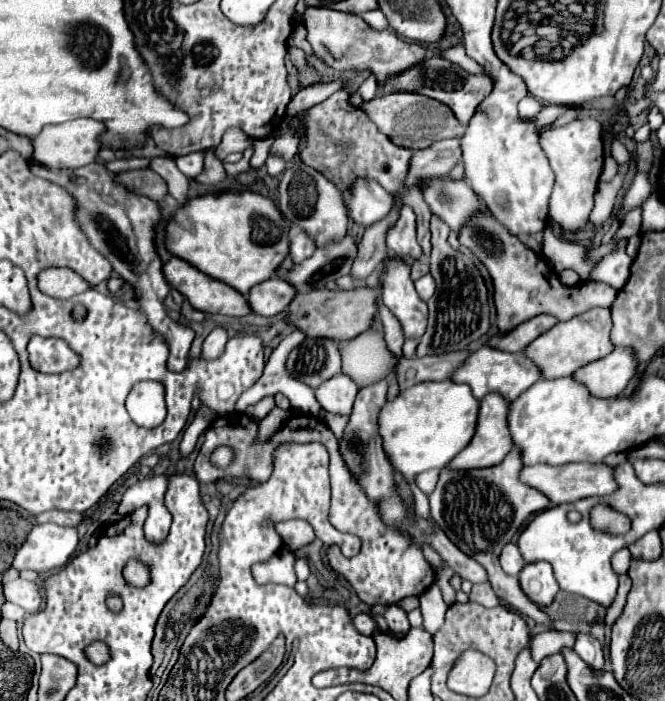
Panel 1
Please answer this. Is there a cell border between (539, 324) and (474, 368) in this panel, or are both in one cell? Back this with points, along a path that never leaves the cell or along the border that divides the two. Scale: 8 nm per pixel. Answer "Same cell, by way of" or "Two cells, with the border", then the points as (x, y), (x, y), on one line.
Two cells, with the border (485, 343), (489, 347), (494, 347), (498, 350), (503, 350), (509, 353), (523, 352)

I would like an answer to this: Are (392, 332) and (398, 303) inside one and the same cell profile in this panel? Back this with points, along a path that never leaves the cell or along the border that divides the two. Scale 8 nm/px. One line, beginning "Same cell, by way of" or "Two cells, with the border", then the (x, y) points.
Two cells, with the border (378, 298), (401, 322), (405, 339)

